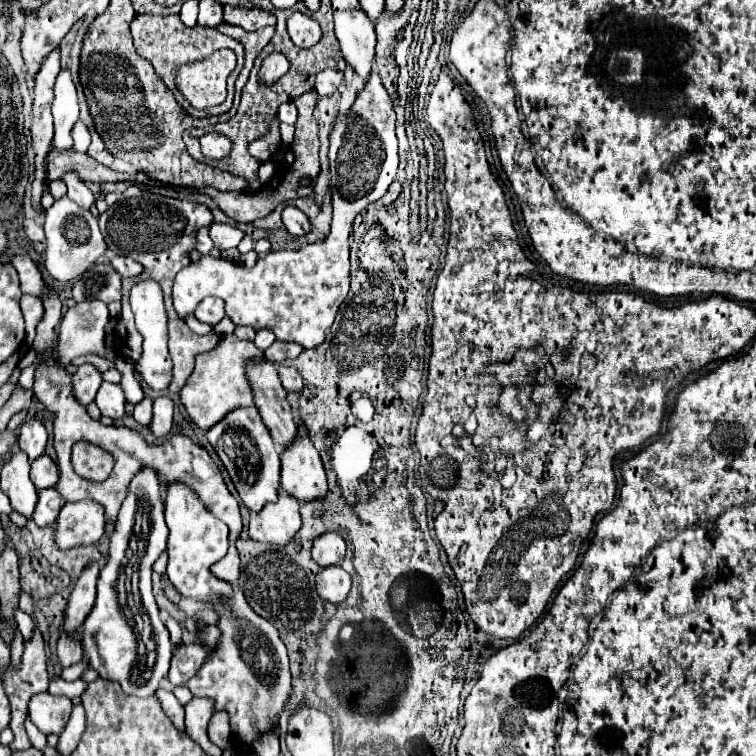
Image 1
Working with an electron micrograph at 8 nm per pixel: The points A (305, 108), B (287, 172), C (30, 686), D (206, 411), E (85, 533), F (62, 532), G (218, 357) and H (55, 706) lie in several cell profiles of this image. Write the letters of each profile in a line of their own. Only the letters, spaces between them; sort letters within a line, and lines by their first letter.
A B
C
D G
E F
H

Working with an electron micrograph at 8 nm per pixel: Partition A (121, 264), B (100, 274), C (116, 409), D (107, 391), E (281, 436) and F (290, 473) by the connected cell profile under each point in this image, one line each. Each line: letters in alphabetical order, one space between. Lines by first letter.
A
B
C D
E
F

